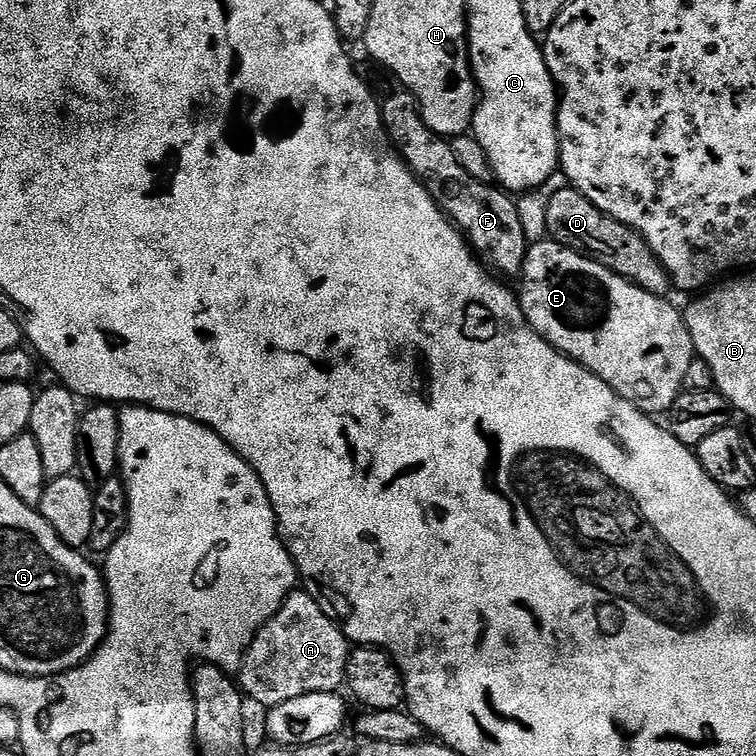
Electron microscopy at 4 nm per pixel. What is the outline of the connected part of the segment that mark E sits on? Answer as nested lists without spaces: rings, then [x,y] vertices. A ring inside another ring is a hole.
[[[551,238],[537,240],[529,247],[518,283],[518,299],[532,329],[559,352],[602,378],[623,400],[643,412],[664,414],[679,398],[694,353],[683,311],[676,309],[671,299],[634,286],[591,256],[564,248]]]

